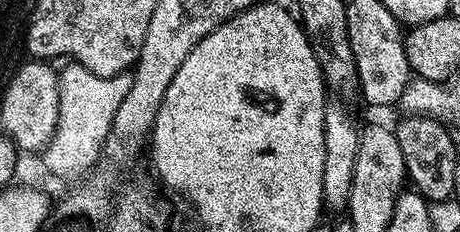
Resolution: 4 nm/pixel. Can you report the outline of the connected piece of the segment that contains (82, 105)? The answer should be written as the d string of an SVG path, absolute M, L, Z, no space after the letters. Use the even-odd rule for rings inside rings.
M77 64L63 66L66 67L61 67L58 76L58 123L50 145L44 151L44 157L46 170L52 177L78 180L90 173L91 167L101 156L102 146L112 128L113 117L133 86L133 73L127 72L105 78L96 76L88 72L88 68Z

